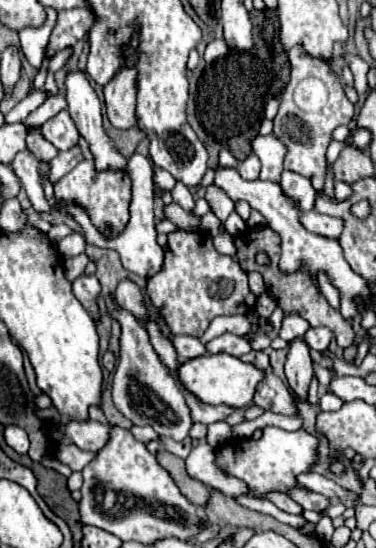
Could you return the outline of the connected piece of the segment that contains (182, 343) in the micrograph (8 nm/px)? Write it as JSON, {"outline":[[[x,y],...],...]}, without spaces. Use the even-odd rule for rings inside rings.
{"outline":[[[175,336],[173,338],[173,346],[177,348],[181,364],[191,360],[191,358],[199,358],[199,356],[207,354],[205,344],[199,338],[191,338],[191,336]]]}

